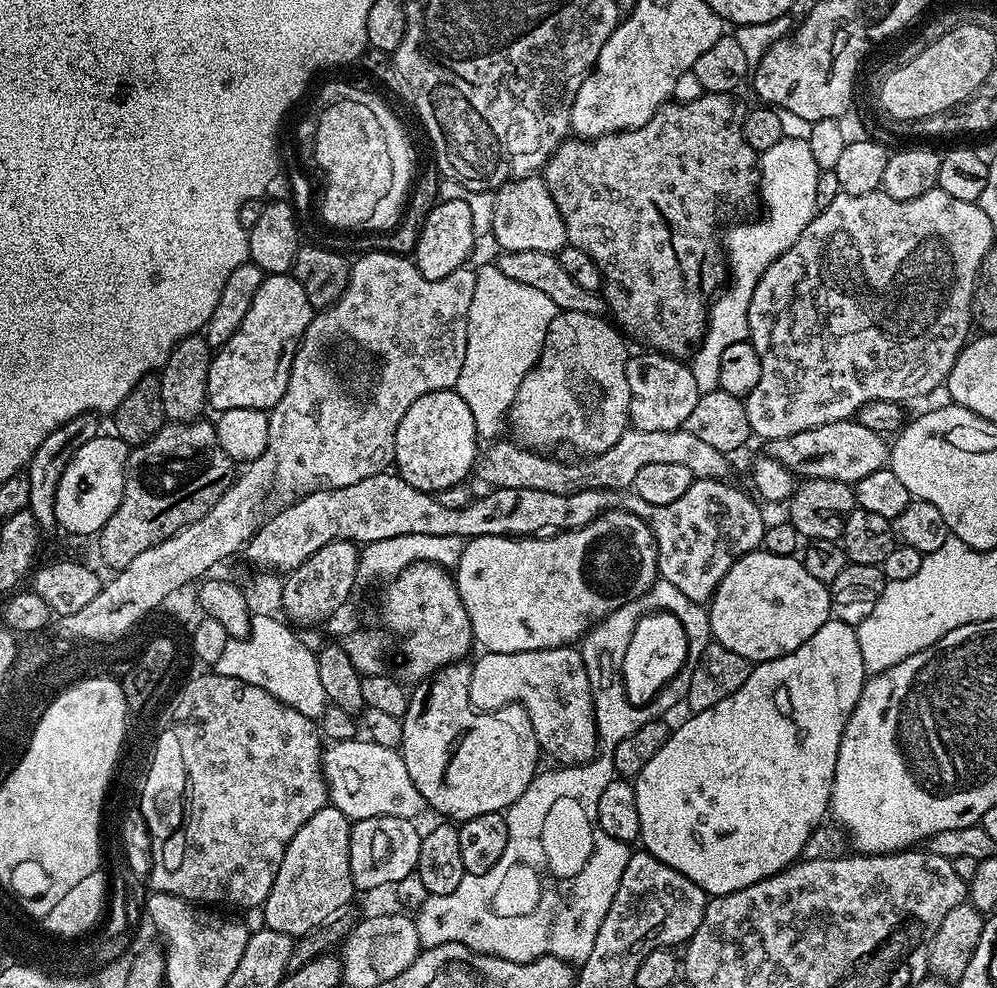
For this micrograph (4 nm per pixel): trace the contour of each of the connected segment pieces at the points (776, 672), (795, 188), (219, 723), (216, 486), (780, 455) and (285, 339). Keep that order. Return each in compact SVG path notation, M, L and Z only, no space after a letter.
M829 618L825 624L814 634L814 638L806 638L798 650L786 654L782 658L759 661L753 667L752 672L730 694L730 698L722 698L718 706L710 706L710 710L691 713L688 721L680 729L669 735L668 741L642 766L642 770L634 778L636 797L638 798L638 822L640 823L640 835L638 837L643 851L649 852L658 862L666 862L678 874L686 874L690 882L694 882L707 892L709 897L734 894L746 886L754 886L758 881L765 880L768 876L777 876L792 867L804 856L804 847L813 832L821 827L820 824L830 812L832 802L832 783L834 782L834 770L838 766L838 746L842 746L842 734L846 730L846 722L858 702L858 698L864 689L866 673L862 662L862 650L858 646L858 638L853 625L835 618Z
M792 134L774 142L770 150L759 153L758 200L764 203L764 217L761 220L752 220L749 224L736 224L725 236L723 233L722 248L726 253L728 275L726 287L711 301L708 329L690 360L694 382L698 382L701 394L719 389L718 362L722 362L722 353L726 351L726 346L748 340L748 315L750 298L754 298L754 286L758 286L762 274L766 274L769 266L782 254L786 254L786 250L790 250L794 242L798 242L802 230L806 230L806 226L816 215L818 209L814 202L814 189L821 171L818 162L814 162L814 153L810 151L807 139L800 137L799 140Z
M217 674L210 676L196 676L180 692L180 697L174 701L174 707L180 711L184 724L180 728L180 740L186 740L185 751L188 751L191 772L196 776L196 784L188 786L198 786L200 794L196 792L196 820L200 822L200 834L196 834L196 848L198 856L196 862L192 862L192 872L188 872L188 888L170 888L164 891L166 894L181 896L184 900L199 902L204 906L220 906L216 904L233 904L239 910L250 907L264 905L266 898L270 894L270 886L274 886L274 878L278 874L278 866L284 857L284 847L302 830L302 826L320 808L329 807L328 783L324 780L324 765L322 763L322 733L317 721L306 715L299 713L298 710L283 704L278 698L272 697L266 689L260 689L249 682L239 681L238 678L224 677Z
M211 419L189 420L187 424L165 423L149 441L128 453L122 502L98 534L101 558L112 570L130 566L138 554L150 550L150 546L158 546L158 542L202 518L202 514L222 498L237 472L237 465L230 454L222 450L222 442L218 442Z
M853 418L830 422L826 426L814 426L814 430L802 430L798 434L790 434L790 438L769 440L766 455L782 462L782 466L786 466L793 477L809 480L826 478L854 486L866 478L866 474L874 474L874 470L889 463L890 444L881 433L869 430Z
M291 274L283 276L265 275L262 286L258 286L258 294L254 294L254 302L250 310L246 310L246 318L242 318L242 326L230 338L228 343L215 349L210 362L208 375L208 402L217 413L231 408L246 410L271 410L286 394L286 382L290 382L290 366L294 362L294 354L300 345L300 339L306 334L314 315L310 298L306 298L306 290Z

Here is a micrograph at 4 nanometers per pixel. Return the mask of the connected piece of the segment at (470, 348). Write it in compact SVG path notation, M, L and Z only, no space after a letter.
M495 263L477 267L475 273L474 299L470 302L468 315L466 358L462 362L462 374L458 374L454 391L462 398L462 402L466 402L474 417L477 437L496 438L501 435L499 432L503 428L505 431L505 417L512 409L518 386L522 386L522 378L526 378L526 374L530 374L530 370L538 362L542 346L546 342L546 334L550 330L550 322L554 322L558 309L554 302L550 302L550 298L546 298L546 294L542 294L542 290L534 290L534 286L526 286L522 282L514 282L514 278L506 278L506 274L502 274Z

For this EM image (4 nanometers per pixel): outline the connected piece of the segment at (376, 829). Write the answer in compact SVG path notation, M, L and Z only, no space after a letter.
M383 816L382 818L362 818L355 821L350 830L350 874L352 875L352 886L357 893L360 892L372 892L375 888L384 888L387 886L395 886L398 882L402 882L402 878L406 878L411 872L417 871L416 864L419 862L419 846L422 837L421 829L416 829L417 825L411 820L406 818L390 818L389 816Z

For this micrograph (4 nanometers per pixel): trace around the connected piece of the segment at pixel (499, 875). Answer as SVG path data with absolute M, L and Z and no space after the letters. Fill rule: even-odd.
M659 578L642 595L620 604L610 615L594 624L584 634L580 642L580 651L588 674L595 712L598 734L596 755L582 765L552 766L549 772L541 771L533 778L522 798L518 798L518 802L506 809L508 841L506 850L502 858L498 858L494 870L486 870L486 874L481 876L466 874L452 894L441 897L428 895L426 902L422 902L422 906L415 909L414 919L421 949L443 944L461 944L475 952L506 958L519 964L543 956L553 956L565 960L570 965L579 966L586 958L590 958L594 938L598 938L598 929L606 919L610 902L614 902L614 894L618 894L618 882L622 882L622 870L626 870L626 862L630 855L629 845L625 841L610 838L610 834L606 834L606 830L602 830L598 822L598 798L602 798L602 790L606 790L606 786L610 786L610 782L616 776L616 767L613 764L614 750L646 722L667 717L667 712L675 704L683 705L687 701L694 666L698 664L702 651L712 642L711 637L707 607L698 602L690 602L690 598L682 594L682 590ZM652 612L669 612L678 618L686 634L687 658L682 669L669 681L667 687L661 689L655 701L639 707L632 705L627 699L621 669L627 630L634 628L642 617Z

